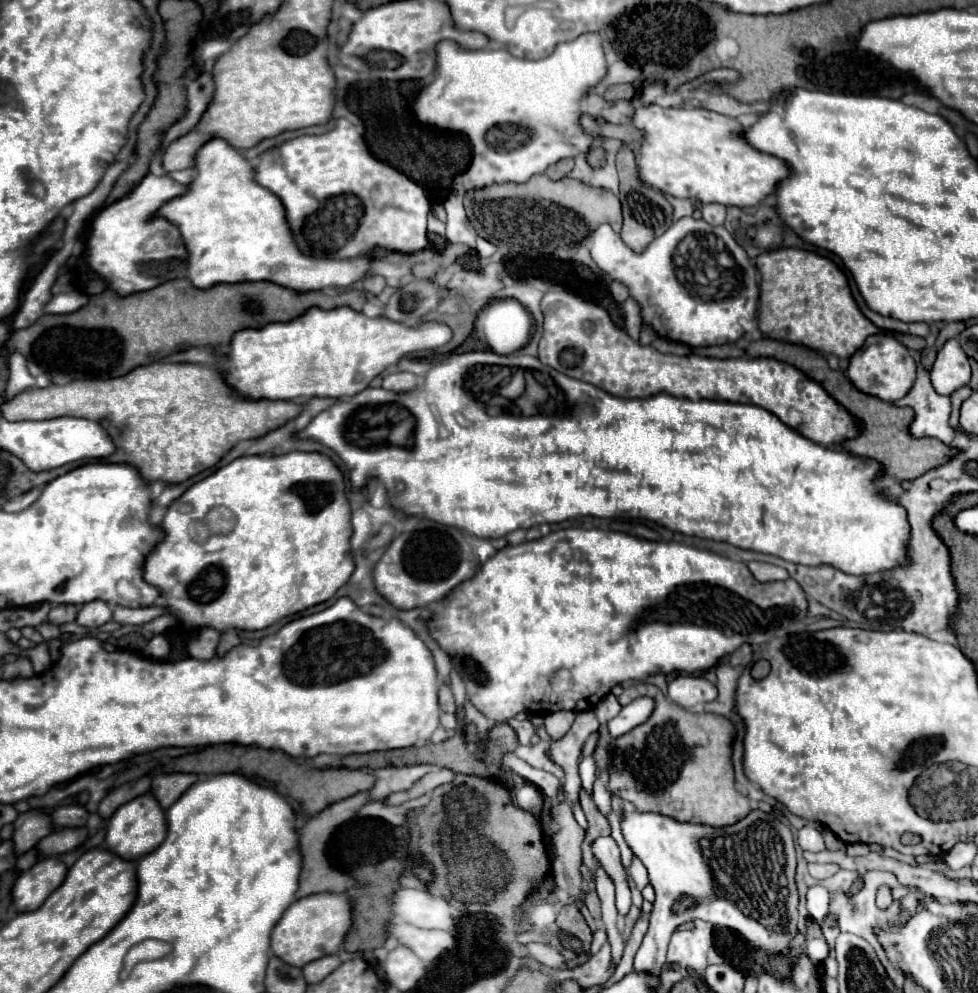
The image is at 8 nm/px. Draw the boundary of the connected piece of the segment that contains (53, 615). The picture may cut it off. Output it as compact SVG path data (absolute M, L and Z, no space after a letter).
M57 604L49 612L49 622L57 624L57 626L61 626L65 622L73 622L77 618L77 612L79 612L77 604Z

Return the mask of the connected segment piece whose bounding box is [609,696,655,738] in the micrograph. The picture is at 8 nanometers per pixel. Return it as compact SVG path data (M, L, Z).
M647 696L635 698L631 704L623 706L621 712L609 722L609 732L611 732L611 736L613 736L613 738L619 738L619 736L631 732L635 726L645 724L645 722L649 720L653 708L655 708L653 698L647 698Z

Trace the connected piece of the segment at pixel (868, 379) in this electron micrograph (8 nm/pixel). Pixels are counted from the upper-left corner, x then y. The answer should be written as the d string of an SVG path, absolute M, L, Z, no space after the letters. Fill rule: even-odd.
M887 332L875 334L875 340L867 340L849 360L849 368L847 368L849 378L853 380L853 384L865 392L865 394L873 394L885 402L895 402L899 398L903 398L917 376L917 364L911 358L909 350L893 336Z

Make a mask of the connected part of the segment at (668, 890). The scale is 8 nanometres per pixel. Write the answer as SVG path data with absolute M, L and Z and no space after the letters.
M629 804L623 808L621 816L623 838L647 868L649 884L655 890L651 922L643 944L635 954L635 970L661 974L671 934L675 928L691 920L705 920L715 926L737 930L751 946L761 948L765 954L785 954L789 950L791 938L797 934L799 898L795 886L795 844L791 830L783 822L763 810L753 810L731 826L713 828L705 824L679 822L655 812L639 812Z

